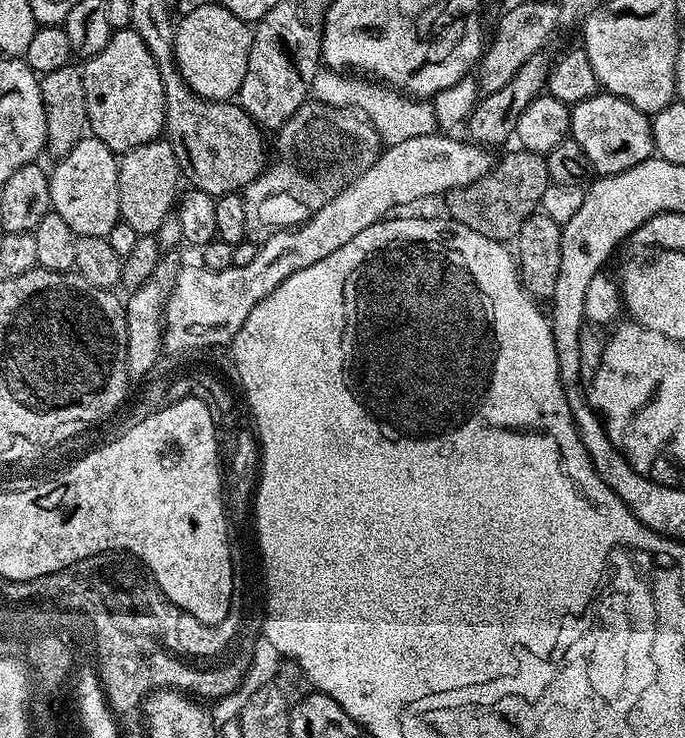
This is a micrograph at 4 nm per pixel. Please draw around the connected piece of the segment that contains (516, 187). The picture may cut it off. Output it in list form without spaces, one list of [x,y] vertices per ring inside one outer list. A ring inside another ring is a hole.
[[[515,150],[509,156],[504,156],[493,163],[491,170],[475,180],[470,186],[466,186],[462,191],[457,190],[451,193],[448,208],[453,217],[459,219],[461,224],[470,226],[478,234],[482,234],[491,240],[501,242],[515,241],[519,234],[520,227],[526,222],[529,215],[535,213],[540,208],[540,203],[536,201],[536,196],[540,195],[540,188],[548,188],[548,183],[544,180],[544,173],[548,171],[547,159],[540,164],[545,157],[538,160],[538,152],[525,152]]]

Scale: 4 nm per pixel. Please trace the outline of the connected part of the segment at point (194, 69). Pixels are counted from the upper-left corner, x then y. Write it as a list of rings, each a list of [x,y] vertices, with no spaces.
[[[210,2],[180,16],[176,24],[174,54],[176,68],[194,94],[207,100],[231,101],[246,78],[246,66],[250,58],[252,28],[219,2]]]

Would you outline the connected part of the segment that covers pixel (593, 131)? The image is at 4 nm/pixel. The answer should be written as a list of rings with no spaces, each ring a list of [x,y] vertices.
[[[597,94],[571,105],[571,109],[571,139],[586,150],[593,169],[600,176],[616,176],[653,155],[651,119],[630,102],[617,96]]]

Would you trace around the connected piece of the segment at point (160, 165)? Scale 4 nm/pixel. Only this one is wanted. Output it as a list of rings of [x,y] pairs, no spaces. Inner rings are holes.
[[[167,139],[151,140],[134,150],[123,153],[118,163],[118,202],[120,203],[120,218],[123,224],[135,230],[137,236],[151,236],[166,222],[166,218],[173,215],[174,205],[178,200],[176,187],[182,184],[178,158],[174,158],[174,150],[168,144]]]

